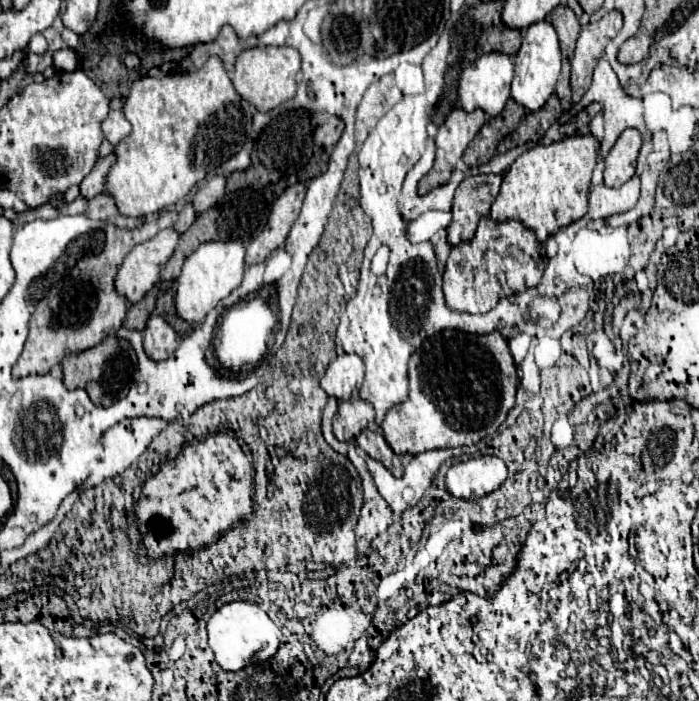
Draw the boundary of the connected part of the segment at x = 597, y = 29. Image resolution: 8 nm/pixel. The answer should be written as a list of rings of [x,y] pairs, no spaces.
[[[610,11],[600,21],[582,27],[572,57],[572,99],[578,103],[592,83],[592,71],[604,55],[606,45],[622,27],[622,13]]]

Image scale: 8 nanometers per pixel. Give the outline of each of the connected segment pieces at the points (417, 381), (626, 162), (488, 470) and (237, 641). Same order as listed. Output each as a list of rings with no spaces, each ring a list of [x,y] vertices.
[[[440,331],[438,335],[426,339],[410,357],[408,377],[410,377],[408,399],[392,407],[382,423],[384,439],[398,455],[404,453],[416,455],[422,451],[442,447],[474,445],[482,441],[486,435],[496,433],[498,427],[504,423],[508,411],[514,407],[514,395],[518,385],[516,363],[510,355],[508,341],[498,331],[492,331],[492,335],[470,335],[462,331],[452,331],[448,335]]]
[[[626,129],[608,157],[604,159],[604,183],[608,187],[620,187],[636,171],[636,159],[642,147],[642,135],[638,129]]]
[[[484,455],[452,465],[444,477],[444,483],[452,497],[480,499],[496,491],[504,483],[506,475],[506,463],[500,457]]]
[[[232,601],[220,607],[208,621],[208,645],[224,671],[240,671],[250,663],[270,659],[280,645],[280,627],[254,603]]]

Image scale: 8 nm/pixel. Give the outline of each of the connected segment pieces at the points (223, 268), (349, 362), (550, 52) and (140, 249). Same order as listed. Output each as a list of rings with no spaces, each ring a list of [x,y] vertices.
[[[206,241],[184,261],[182,273],[176,281],[176,311],[182,319],[188,323],[202,323],[208,311],[242,283],[244,251],[242,241]]]
[[[338,355],[320,379],[322,389],[336,399],[352,399],[364,381],[364,363],[358,355]]]
[[[546,19],[532,23],[524,33],[520,51],[514,57],[516,71],[514,71],[514,79],[512,79],[512,97],[526,109],[538,111],[546,103],[546,99],[554,93],[558,75],[560,75],[560,59],[562,59],[562,55],[560,55],[560,47],[558,47],[558,35],[556,35],[556,29],[552,27],[552,23]]]
[[[170,229],[160,231],[152,239],[136,245],[124,259],[118,275],[116,289],[130,303],[140,301],[160,279],[160,269],[166,265],[178,245],[180,233]]]

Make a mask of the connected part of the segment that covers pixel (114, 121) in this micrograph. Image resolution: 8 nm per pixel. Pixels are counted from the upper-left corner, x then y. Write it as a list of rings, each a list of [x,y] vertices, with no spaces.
[[[122,109],[110,111],[108,117],[106,117],[104,123],[102,123],[102,131],[104,131],[106,139],[108,139],[112,145],[118,145],[118,143],[130,133],[130,123],[128,123],[128,119],[124,117],[124,111],[122,111]]]

